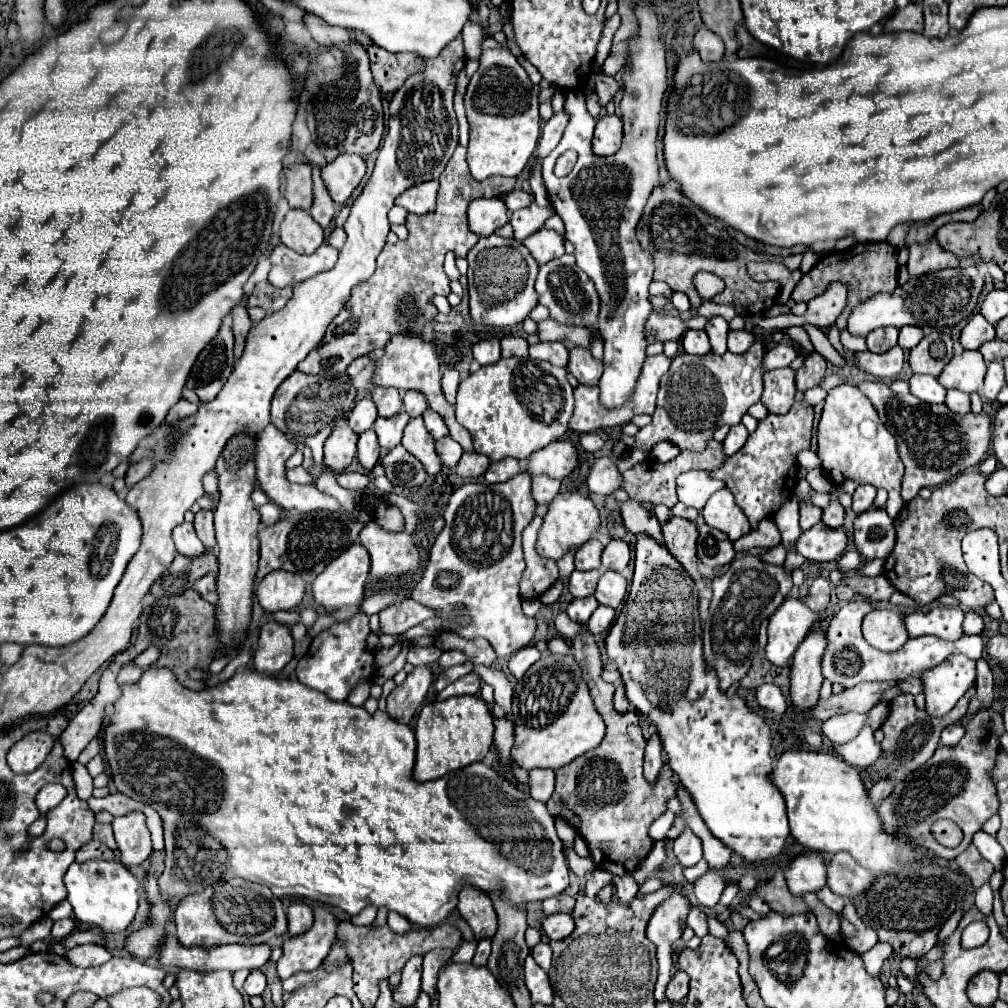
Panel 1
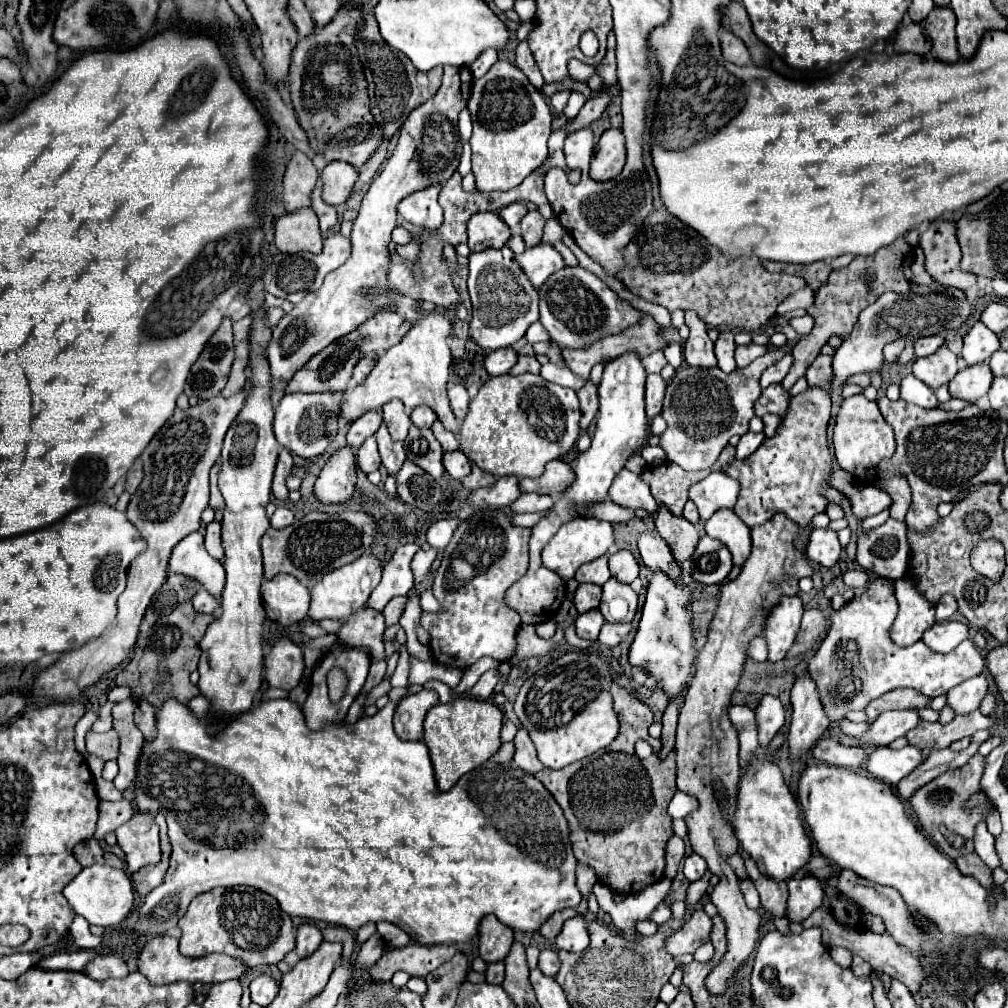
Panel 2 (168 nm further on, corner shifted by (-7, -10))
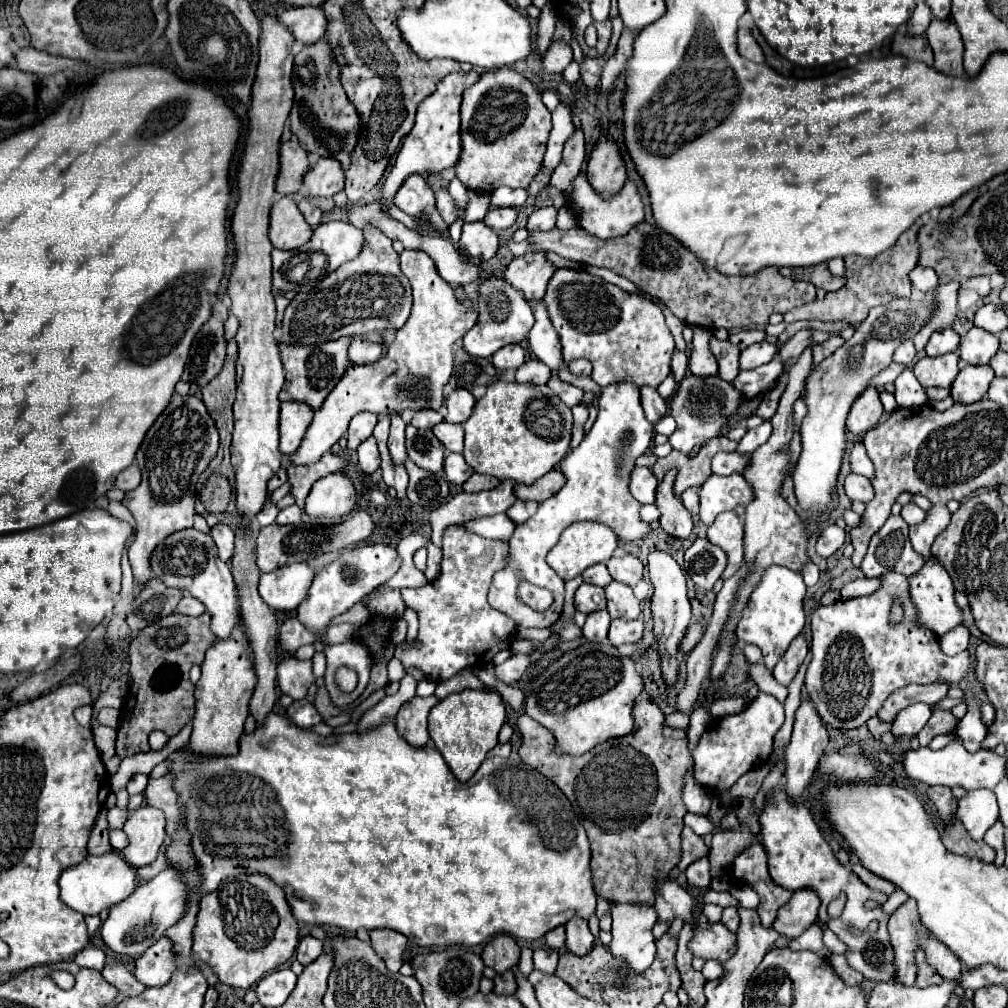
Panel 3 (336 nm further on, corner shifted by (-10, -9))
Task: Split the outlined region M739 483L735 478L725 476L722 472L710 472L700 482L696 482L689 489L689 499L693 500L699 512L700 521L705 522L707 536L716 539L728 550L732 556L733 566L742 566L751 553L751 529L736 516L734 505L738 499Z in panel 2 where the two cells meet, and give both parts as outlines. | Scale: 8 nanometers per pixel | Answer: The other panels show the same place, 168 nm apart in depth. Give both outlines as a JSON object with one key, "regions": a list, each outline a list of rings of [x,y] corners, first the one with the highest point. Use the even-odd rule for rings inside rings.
{"regions":[[[[710,472],[700,482],[689,489],[689,499],[693,500],[702,522],[707,522],[717,510],[734,509],[738,499],[739,483],[735,478],[722,472]]],[[[734,509],[717,510],[705,523],[707,536],[728,548],[733,566],[742,566],[751,553],[751,529],[736,516]]]]}

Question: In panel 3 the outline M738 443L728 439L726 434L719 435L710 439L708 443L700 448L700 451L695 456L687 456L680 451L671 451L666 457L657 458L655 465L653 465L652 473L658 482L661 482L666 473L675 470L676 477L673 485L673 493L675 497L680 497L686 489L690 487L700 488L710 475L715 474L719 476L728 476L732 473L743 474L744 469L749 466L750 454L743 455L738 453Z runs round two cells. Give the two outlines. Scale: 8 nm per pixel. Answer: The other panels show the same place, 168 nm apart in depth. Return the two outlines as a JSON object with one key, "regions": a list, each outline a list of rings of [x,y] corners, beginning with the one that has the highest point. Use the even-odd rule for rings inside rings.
{"regions":[[[[726,434],[710,439],[700,448],[695,456],[687,456],[680,451],[671,451],[666,457],[657,458],[652,473],[661,482],[666,473],[675,470],[676,477],[673,485],[675,497],[680,497],[690,487],[700,488],[707,478],[712,475],[712,458],[717,452],[735,452],[738,443],[728,439]]],[[[717,452],[712,458],[712,474],[728,476],[732,473],[743,474],[749,466],[750,454]]]]}

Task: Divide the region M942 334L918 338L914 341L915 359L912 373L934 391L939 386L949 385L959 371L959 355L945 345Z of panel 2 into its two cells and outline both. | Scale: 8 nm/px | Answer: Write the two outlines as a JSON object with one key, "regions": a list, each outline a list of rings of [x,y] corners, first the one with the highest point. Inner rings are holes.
{"regions":[[[[942,334],[918,338],[914,341],[915,357],[926,357],[934,354],[940,347],[945,345]]],[[[943,345],[930,356],[915,357],[912,362],[913,376],[928,385],[933,391],[939,386],[949,385],[959,371],[957,364],[959,357],[946,345]]]]}

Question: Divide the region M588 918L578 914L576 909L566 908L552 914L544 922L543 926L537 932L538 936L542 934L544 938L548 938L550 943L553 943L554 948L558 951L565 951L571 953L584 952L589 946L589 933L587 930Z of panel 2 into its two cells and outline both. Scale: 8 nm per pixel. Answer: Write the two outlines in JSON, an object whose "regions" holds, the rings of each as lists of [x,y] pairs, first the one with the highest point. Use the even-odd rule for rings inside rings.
{"regions":[[[[572,908],[556,911],[556,913],[552,914],[552,917],[548,918],[543,926],[539,928],[539,931],[537,932],[538,936],[542,934],[544,938],[550,940],[550,943],[553,943],[562,930],[563,922],[566,922],[566,919],[573,918],[573,916],[576,916],[577,914],[578,912],[576,909]]],[[[577,914],[563,922],[562,930],[553,942],[558,951],[571,953],[584,952],[589,946],[589,933],[587,930],[588,918]]]]}

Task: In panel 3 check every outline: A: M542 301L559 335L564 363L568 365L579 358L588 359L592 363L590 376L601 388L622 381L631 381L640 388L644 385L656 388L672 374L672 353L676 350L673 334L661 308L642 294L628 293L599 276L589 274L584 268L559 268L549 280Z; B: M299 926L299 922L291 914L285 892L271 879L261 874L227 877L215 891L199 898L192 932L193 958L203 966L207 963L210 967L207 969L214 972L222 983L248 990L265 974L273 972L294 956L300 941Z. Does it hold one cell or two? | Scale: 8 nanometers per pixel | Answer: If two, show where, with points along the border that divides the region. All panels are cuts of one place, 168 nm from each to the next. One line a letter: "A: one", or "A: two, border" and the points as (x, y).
A: one
B: one

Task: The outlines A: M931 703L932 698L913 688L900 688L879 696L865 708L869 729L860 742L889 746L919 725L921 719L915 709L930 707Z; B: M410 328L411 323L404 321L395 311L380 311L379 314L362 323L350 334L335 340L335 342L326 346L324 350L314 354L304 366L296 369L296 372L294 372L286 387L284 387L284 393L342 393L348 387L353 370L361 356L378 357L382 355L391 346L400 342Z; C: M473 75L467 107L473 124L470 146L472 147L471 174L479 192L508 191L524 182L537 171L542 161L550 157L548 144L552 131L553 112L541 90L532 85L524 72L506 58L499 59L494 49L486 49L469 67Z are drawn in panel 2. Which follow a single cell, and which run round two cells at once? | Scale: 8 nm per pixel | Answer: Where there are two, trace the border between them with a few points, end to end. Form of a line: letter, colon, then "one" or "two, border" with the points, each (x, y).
A: two, border (914, 709), (904, 708), (882, 711), (868, 723)
B: one
C: two, border (498, 58), (481, 76), (473, 79)

